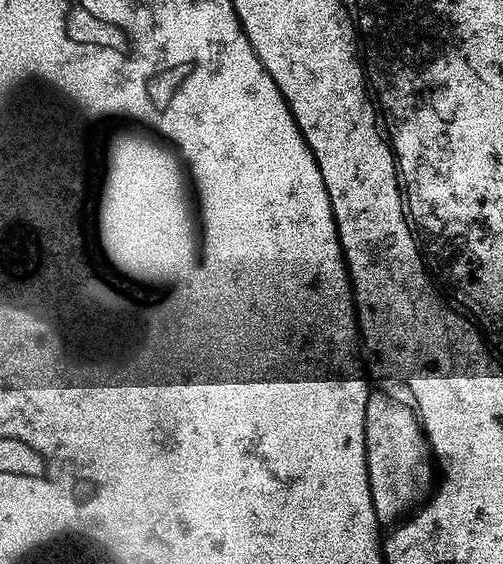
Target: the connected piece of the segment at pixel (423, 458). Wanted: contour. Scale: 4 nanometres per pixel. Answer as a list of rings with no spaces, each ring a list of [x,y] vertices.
[[[373,391],[366,402],[368,477],[376,518],[384,526],[395,525],[401,518],[407,517],[434,488],[432,450],[424,437],[419,415],[409,408],[391,400],[384,392]]]

